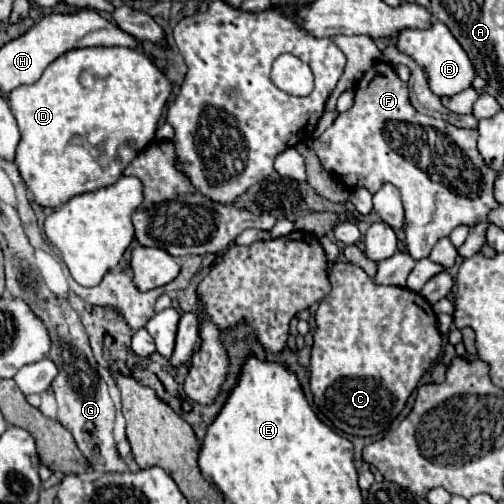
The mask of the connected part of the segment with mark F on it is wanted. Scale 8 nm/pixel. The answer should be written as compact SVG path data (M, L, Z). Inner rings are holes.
M389 69L389 75L375 73L365 91L355 91L353 107L341 113L333 125L315 139L315 153L327 173L345 177L337 181L349 191L365 187L369 193L377 193L385 183L393 183L399 189L407 219L407 251L413 259L429 257L433 245L441 237L447 237L457 225L477 225L499 205L493 199L495 171L485 167L477 151L477 129L459 129L447 121L443 129L443 119L433 119L415 111L409 101L407 83L403 83L393 69Z

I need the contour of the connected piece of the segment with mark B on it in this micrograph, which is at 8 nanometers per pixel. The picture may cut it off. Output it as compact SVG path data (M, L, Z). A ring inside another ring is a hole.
M433 21L429 29L403 29L399 33L397 39L397 47L401 51L405 51L411 59L415 59L423 71L427 73L427 81L429 87L435 95L445 97L445 95L455 95L467 87L471 87L471 81L475 77L471 59L467 57L467 53L461 49L461 45L457 43L457 39L451 35L451 31L445 27L445 23L441 21Z

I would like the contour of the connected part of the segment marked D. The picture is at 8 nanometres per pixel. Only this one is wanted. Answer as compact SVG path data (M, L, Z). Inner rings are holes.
M87 47L67 51L43 71L37 83L13 89L7 97L21 133L15 163L33 201L41 207L57 209L77 195L111 187L123 175L125 167L155 137L169 93L171 83L153 61L143 51L127 47Z

